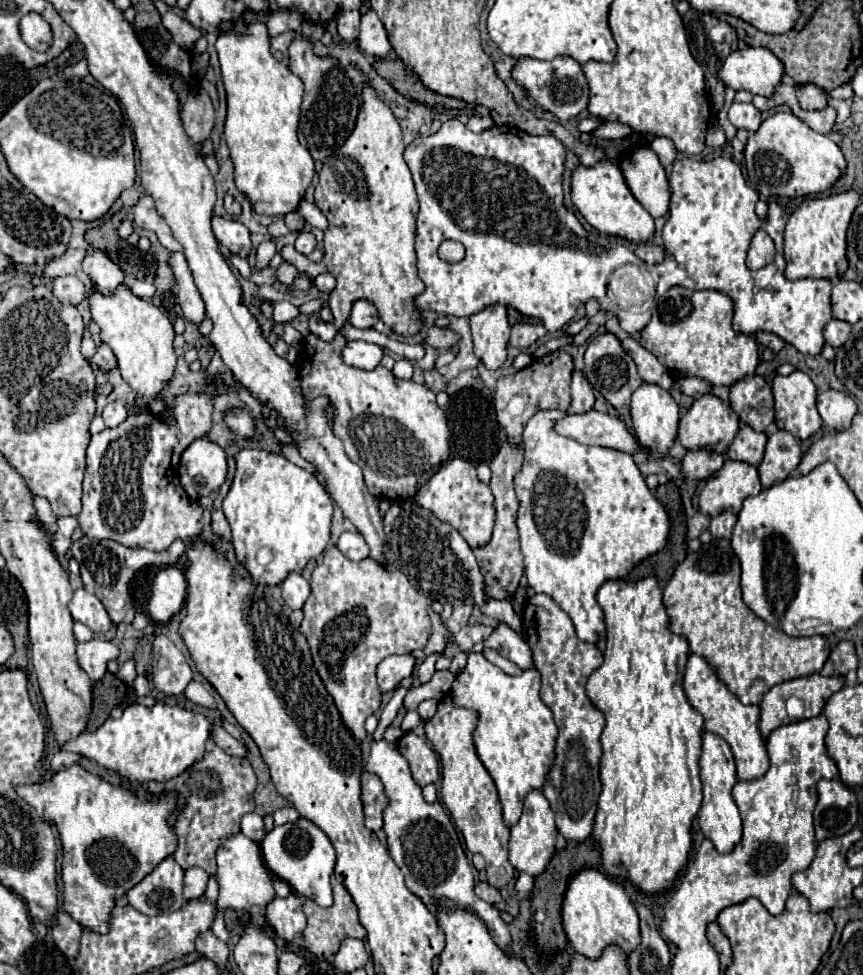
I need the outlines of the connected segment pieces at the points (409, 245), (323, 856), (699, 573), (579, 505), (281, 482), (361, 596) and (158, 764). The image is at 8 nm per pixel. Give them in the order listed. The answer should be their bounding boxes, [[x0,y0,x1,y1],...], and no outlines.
[[314,81,424,335],[260,817,336,907],[662,539,830,705],[514,375,670,643],[222,449,334,585],[300,547,430,741],[62,703,212,781]]

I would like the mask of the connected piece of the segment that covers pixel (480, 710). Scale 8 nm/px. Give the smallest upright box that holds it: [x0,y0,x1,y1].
[450,653,556,827]

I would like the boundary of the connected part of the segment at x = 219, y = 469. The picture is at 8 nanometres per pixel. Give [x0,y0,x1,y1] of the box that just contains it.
[178,437,226,497]

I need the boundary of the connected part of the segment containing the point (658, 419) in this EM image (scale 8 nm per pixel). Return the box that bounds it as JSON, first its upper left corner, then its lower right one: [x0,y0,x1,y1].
[632,383,678,457]

